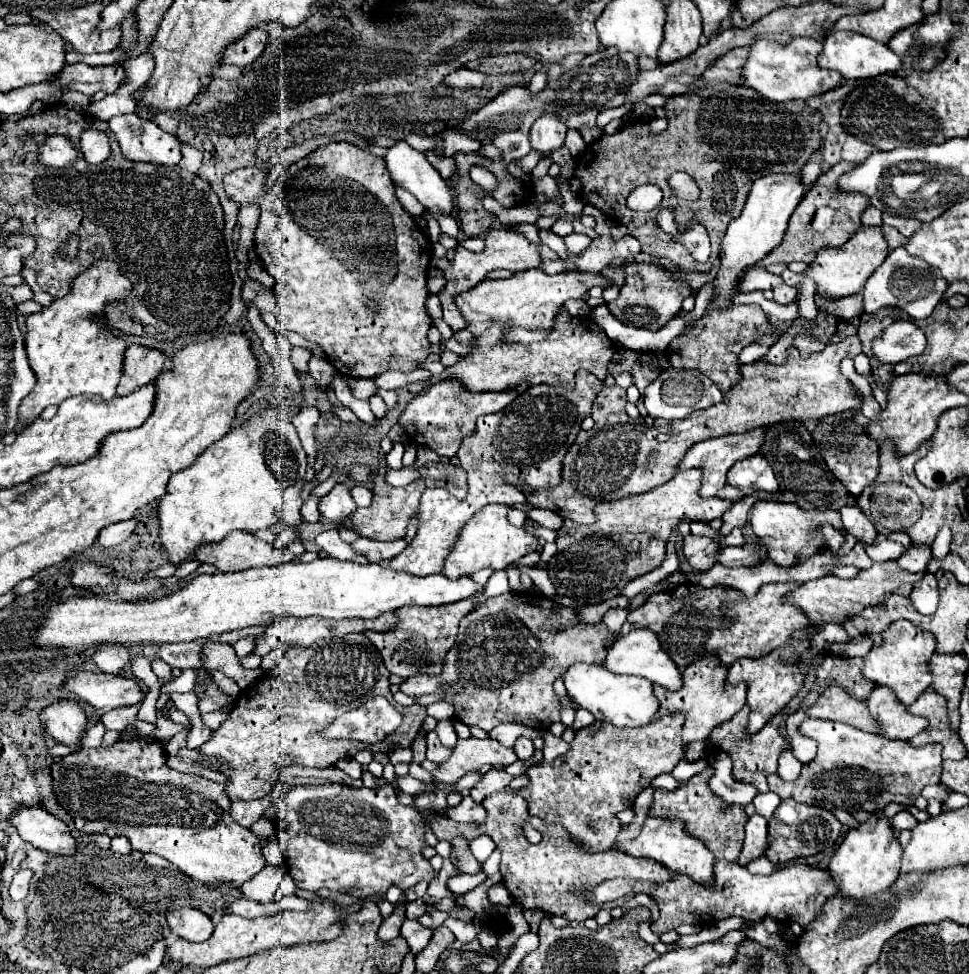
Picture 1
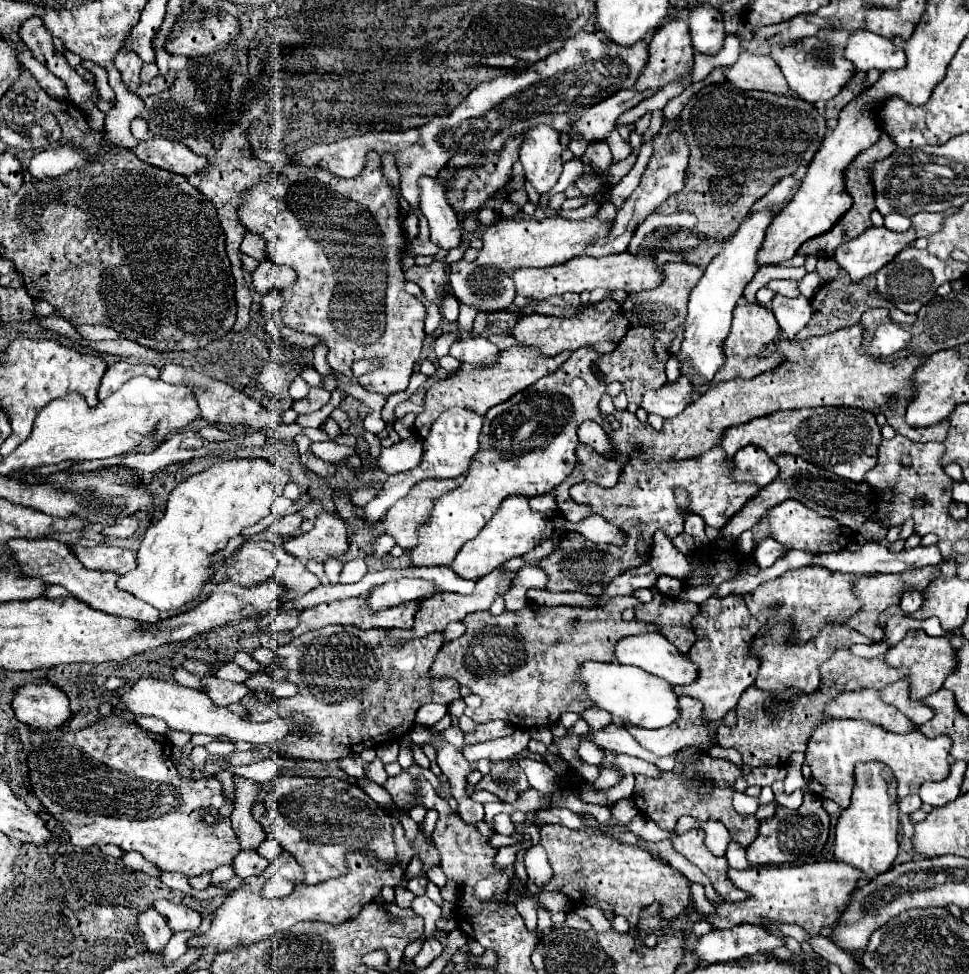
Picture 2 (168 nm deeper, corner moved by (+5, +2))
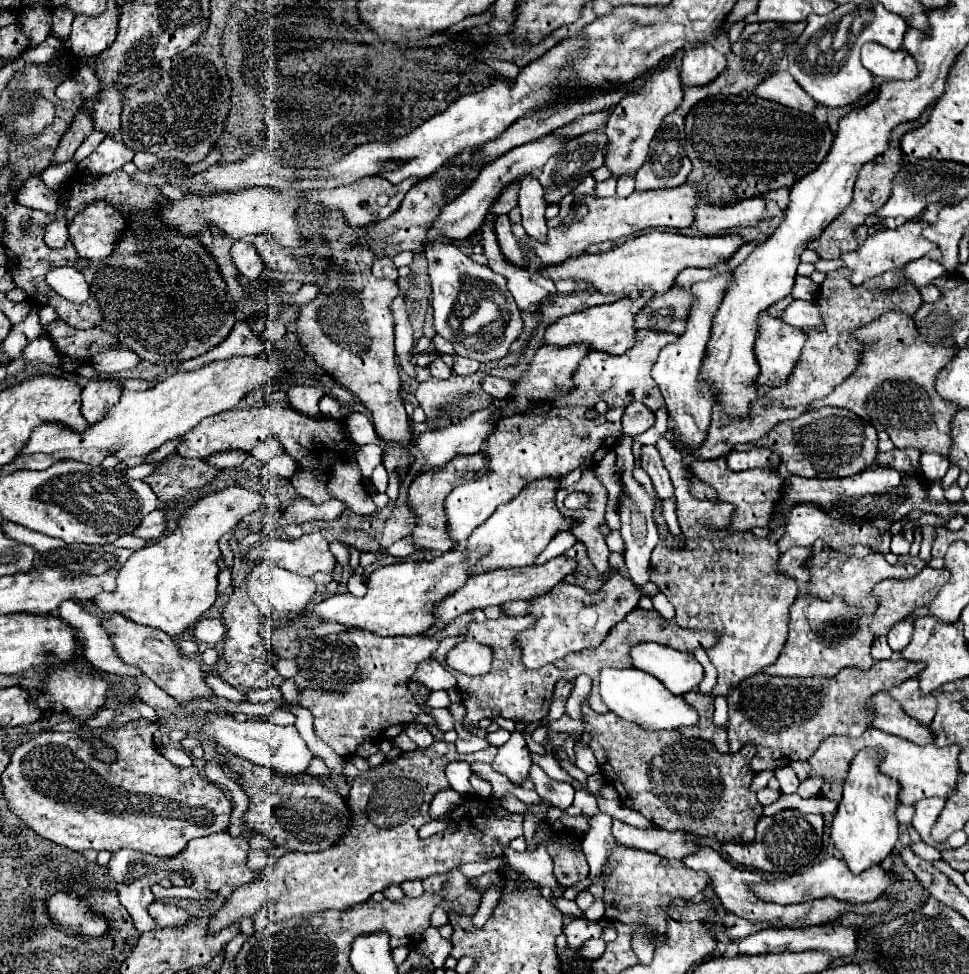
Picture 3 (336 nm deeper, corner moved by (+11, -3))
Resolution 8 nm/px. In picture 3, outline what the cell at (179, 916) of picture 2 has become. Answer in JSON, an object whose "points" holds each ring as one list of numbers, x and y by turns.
{"points":[[152,901,148,905,148,913,160,927,178,927,178,925,184,925,188,921,188,913,172,903]]}

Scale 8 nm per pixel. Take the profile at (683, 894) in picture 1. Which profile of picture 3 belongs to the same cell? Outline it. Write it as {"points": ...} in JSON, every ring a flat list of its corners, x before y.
{"points":[[830,857,830,859,824,859,822,863,818,863,816,867,810,867,808,871,798,873,796,877,760,883,760,885,754,885,752,891,764,901,772,901,772,903,780,903,780,905,814,901,814,899,820,899,820,897,826,897,826,895,832,895,840,901,864,903,864,901,876,901,878,897,882,897,886,887,890,885,892,877,894,875,890,871,884,871,882,867,870,867,868,871,862,871,860,875,852,875,852,871,848,871,848,867,844,867,842,859]]}

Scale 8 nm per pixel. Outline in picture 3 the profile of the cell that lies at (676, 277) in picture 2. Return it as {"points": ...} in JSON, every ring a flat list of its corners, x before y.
{"points":[[684,269,678,283,664,295,656,295,636,317,636,329,654,329,680,335,688,321,688,303,692,303,692,283,712,279,714,269]]}

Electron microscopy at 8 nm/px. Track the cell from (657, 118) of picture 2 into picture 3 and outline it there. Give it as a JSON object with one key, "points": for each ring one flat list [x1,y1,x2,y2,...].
{"points":[[622,176,617,181,616,194,619,197,627,197,635,190,635,177]]}

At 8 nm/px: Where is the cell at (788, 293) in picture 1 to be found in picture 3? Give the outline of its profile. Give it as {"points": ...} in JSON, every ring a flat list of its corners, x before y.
{"points":[[794,301,784,311,782,319,796,329,814,329,814,331,824,329,824,321,822,321,816,301]]}

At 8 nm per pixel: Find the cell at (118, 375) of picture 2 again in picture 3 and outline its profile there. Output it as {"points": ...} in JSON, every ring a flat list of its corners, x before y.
{"points":[[112,379,86,383,82,389,82,407,80,407,84,419,90,425,104,419,104,415,108,413,108,407,114,407,120,401,120,391,122,391,122,385]]}

